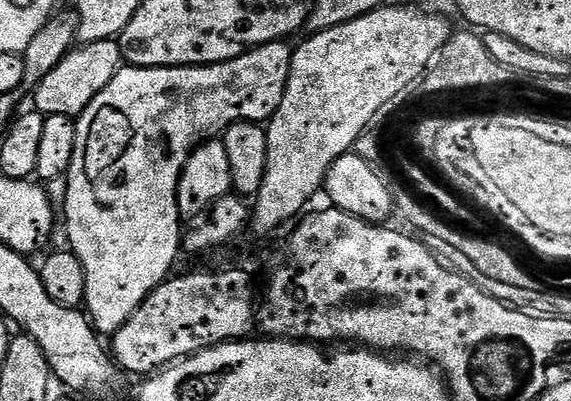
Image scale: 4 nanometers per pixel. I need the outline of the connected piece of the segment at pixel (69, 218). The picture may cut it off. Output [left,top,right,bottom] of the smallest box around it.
[63,40,294,337]

